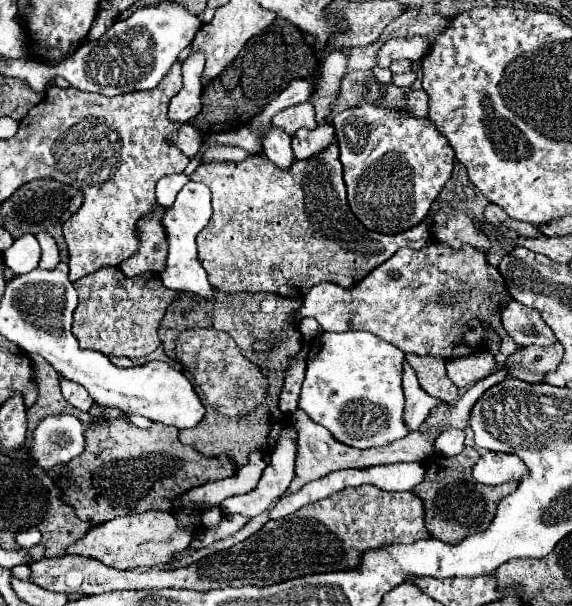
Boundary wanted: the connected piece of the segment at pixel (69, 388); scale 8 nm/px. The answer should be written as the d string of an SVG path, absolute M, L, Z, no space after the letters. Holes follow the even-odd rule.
M61 378L61 392L63 392L65 400L67 400L71 406L75 406L75 408L79 408L79 410L83 410L83 412L87 412L87 410L93 406L93 400L91 400L91 396L87 394L87 390L85 390L83 386L77 386L75 382L69 382L69 380ZM87 398L91 400L89 406L85 404Z

